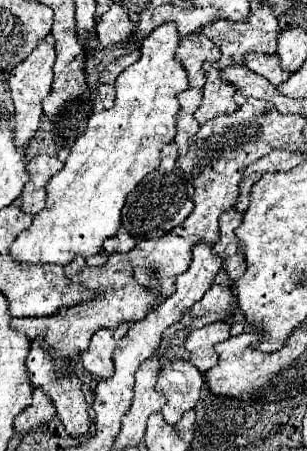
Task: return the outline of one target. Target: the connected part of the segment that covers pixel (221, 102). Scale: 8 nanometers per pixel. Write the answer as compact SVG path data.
M212 69L208 79L206 79L206 85L204 85L204 91L202 91L202 103L200 107L196 109L194 113L194 119L204 125L206 121L218 117L218 115L224 115L224 113L234 113L238 109L238 105L234 103L234 95L236 95L236 89L232 89L232 85L224 85L218 77L218 69Z

